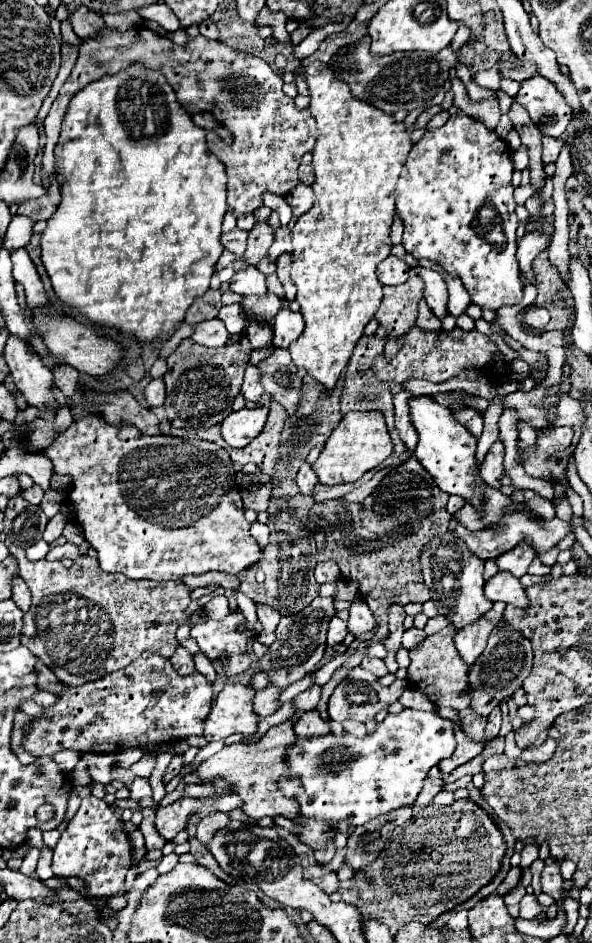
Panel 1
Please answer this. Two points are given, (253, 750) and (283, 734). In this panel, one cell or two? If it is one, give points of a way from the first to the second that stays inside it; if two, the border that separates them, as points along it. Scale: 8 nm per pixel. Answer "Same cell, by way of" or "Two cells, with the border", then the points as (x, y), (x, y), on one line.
Same cell, by way of (268, 744)

